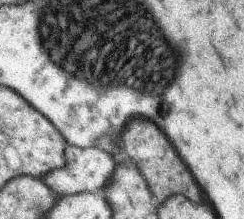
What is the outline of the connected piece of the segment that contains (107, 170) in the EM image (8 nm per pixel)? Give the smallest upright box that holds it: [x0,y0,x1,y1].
[43,147,115,197]

